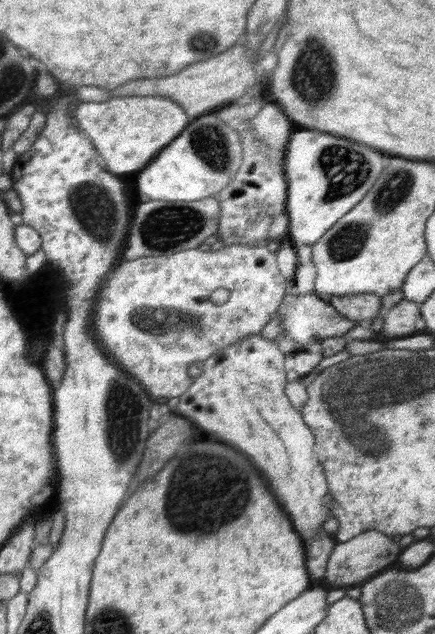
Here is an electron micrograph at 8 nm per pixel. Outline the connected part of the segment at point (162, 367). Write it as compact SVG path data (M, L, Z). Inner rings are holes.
M231 244L217 251L194 248L133 261L123 260L111 271L94 300L92 331L104 352L141 382L151 400L180 398L195 380L187 373L187 368L193 362L204 362L220 348L261 332L277 314L286 287L287 280L278 269L276 254L265 245ZM217 288L226 288L230 292L229 300L224 304L209 300Z

